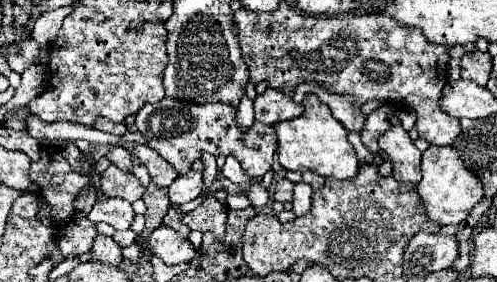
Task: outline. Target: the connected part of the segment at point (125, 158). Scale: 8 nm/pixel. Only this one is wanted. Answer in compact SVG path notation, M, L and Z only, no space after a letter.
M113 147L107 155L105 155L113 165L117 165L123 171L131 171L131 157L123 147Z

